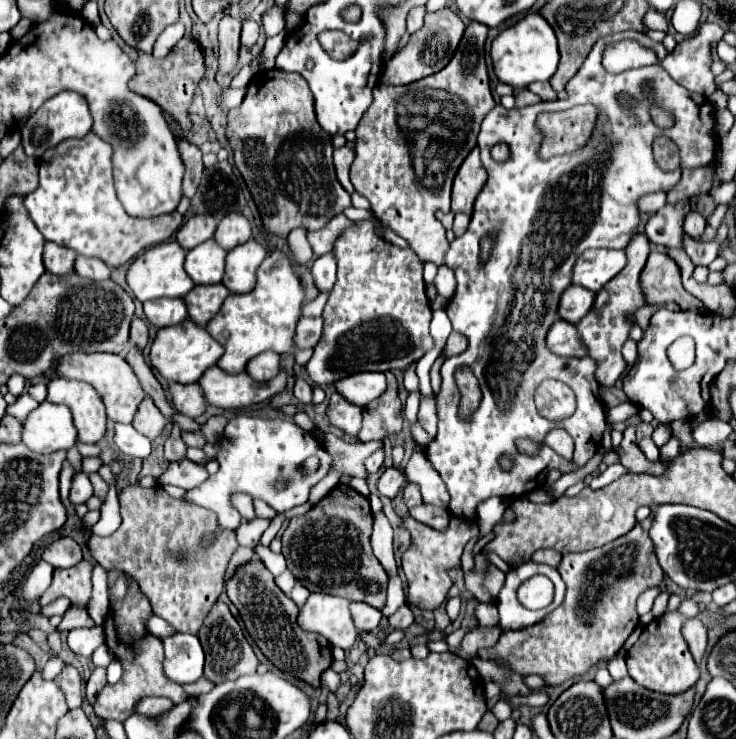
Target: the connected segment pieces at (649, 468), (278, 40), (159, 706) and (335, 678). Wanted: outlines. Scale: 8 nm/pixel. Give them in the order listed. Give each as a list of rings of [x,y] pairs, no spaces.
[[[629,425],[623,432],[623,440],[617,447],[617,453],[619,453],[619,463],[623,463],[629,471],[635,471],[635,473],[659,475],[667,469],[667,465],[663,465],[661,458],[651,462],[641,452],[636,441],[635,425]]]
[[[282,31],[276,36],[267,38],[265,42],[265,47],[263,47],[263,53],[265,53],[265,69],[271,69],[271,67],[275,67],[275,57],[277,57],[277,53],[281,51],[281,47],[284,46],[286,40],[286,31]]]
[[[143,697],[143,699],[139,699],[135,713],[145,715],[149,719],[159,719],[165,713],[169,713],[171,709],[173,709],[173,703],[165,697]]]
[[[328,668],[321,677],[322,681],[327,685],[330,692],[335,693],[340,685],[340,676],[338,673]]]

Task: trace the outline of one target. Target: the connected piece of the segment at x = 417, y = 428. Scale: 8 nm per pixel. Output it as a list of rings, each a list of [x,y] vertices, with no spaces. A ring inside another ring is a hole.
[[[418,421],[411,424],[411,434],[417,443],[425,446],[428,446],[428,444],[433,440],[433,438],[430,437],[429,434],[421,427]]]

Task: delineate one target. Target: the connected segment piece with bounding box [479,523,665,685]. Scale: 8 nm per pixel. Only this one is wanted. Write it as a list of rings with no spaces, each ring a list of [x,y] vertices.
[[[639,523],[627,535],[603,547],[563,555],[559,573],[567,585],[561,607],[533,627],[501,633],[497,645],[481,649],[479,657],[493,659],[495,655],[501,655],[515,673],[537,673],[549,685],[559,685],[575,675],[583,675],[591,665],[611,659],[623,647],[639,625],[635,609],[637,597],[649,587],[659,587],[665,577],[657,563],[653,541]]]

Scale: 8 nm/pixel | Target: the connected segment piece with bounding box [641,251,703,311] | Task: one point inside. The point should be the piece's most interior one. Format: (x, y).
(661, 280)

